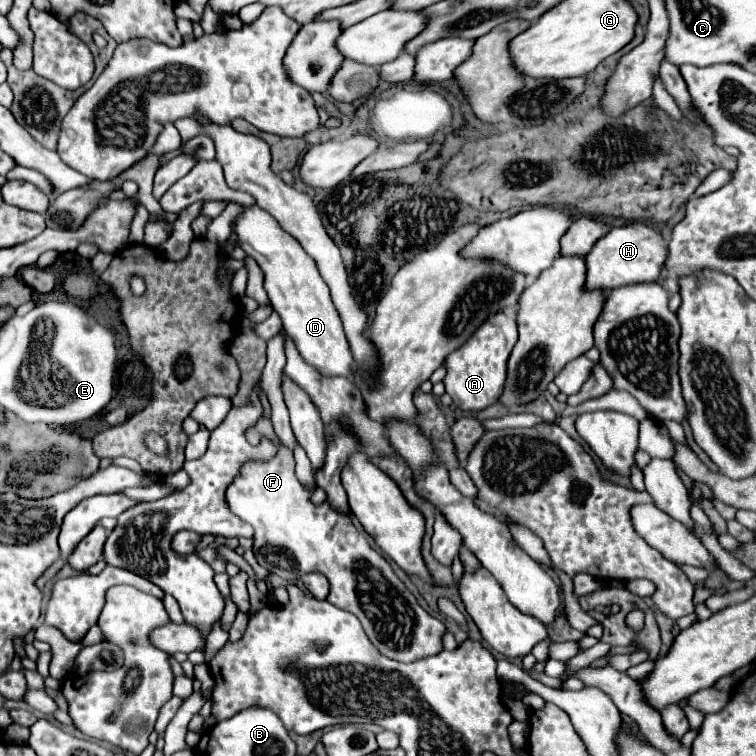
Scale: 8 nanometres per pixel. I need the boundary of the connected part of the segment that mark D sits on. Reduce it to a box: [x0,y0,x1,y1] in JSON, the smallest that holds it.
[232,205,354,375]

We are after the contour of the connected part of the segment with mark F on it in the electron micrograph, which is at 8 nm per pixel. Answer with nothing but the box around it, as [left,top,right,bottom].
[226,443,444,663]

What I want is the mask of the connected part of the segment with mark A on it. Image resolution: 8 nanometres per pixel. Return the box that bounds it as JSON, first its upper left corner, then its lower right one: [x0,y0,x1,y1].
[444,311,518,411]

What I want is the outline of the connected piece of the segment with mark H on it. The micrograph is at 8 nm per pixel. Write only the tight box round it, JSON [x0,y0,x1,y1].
[584,223,666,295]

